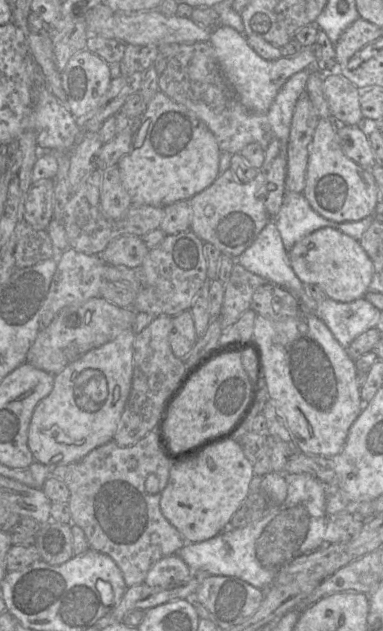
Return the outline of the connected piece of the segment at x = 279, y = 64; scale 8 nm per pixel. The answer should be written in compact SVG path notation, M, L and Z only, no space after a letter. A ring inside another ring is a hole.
M220 25L213 29L209 39L215 51L219 66L238 96L241 103L249 110L266 115L278 92L285 82L294 74L311 70L315 64L314 46L304 47L294 58L284 58L269 61L260 57L248 44L246 36L234 28Z

